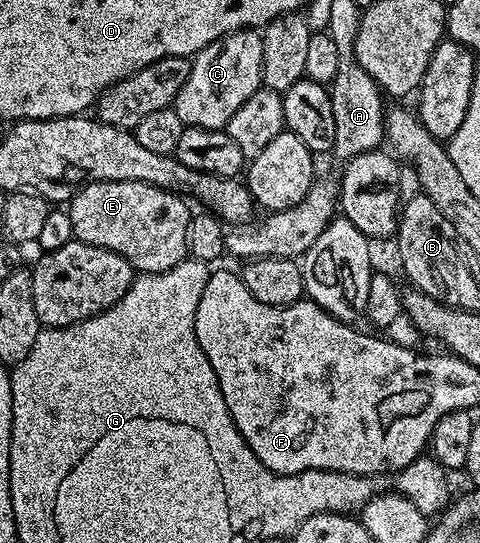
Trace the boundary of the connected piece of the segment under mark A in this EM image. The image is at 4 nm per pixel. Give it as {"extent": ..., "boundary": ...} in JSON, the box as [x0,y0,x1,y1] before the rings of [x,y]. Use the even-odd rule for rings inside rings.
{"extent":[327,48,386,163],"boundary":[[[352,48],[341,49],[335,79],[329,82],[327,88],[331,99],[331,111],[335,114],[335,143],[331,150],[332,156],[337,156],[338,162],[344,163],[355,155],[363,155],[378,148],[385,141],[386,98],[375,79],[371,79],[371,75],[367,75],[367,71],[359,67],[359,63],[353,57]]]}

